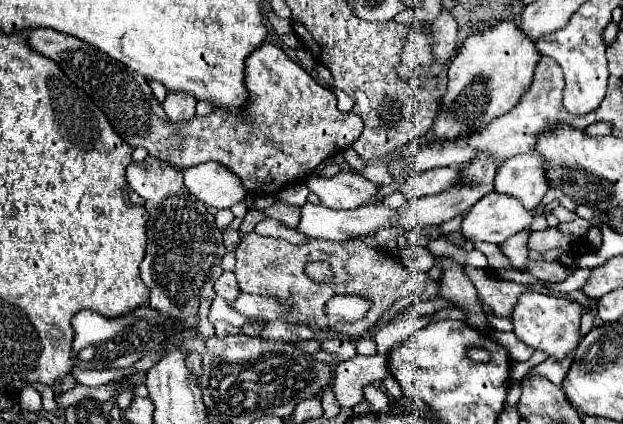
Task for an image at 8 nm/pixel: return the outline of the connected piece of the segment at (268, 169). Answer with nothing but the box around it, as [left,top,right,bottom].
[29,29,363,195]

